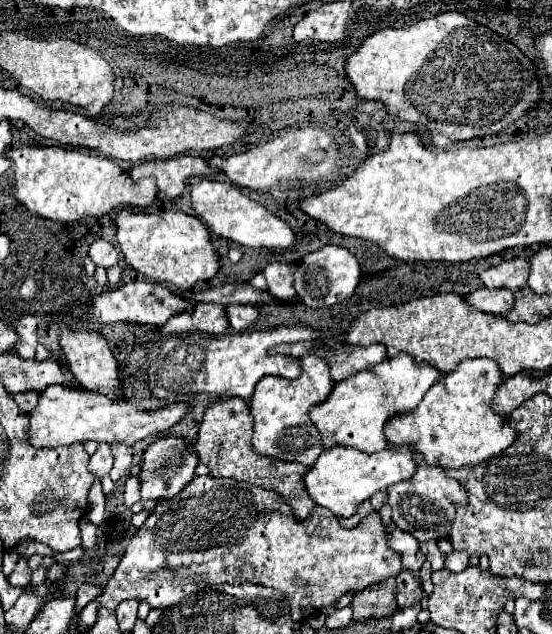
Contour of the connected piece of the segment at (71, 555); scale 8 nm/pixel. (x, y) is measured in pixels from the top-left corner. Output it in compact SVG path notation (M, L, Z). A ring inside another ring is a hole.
M78 547L78 549L74 549L74 551L66 551L66 553L48 553L48 555L54 555L54 559L58 561L58 563L62 563L62 565L68 565L68 563L74 563L74 561L78 561L82 555L84 555L84 549L82 547Z

